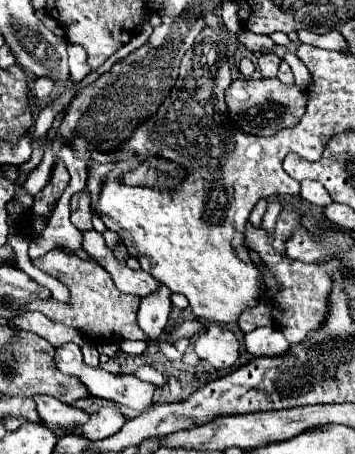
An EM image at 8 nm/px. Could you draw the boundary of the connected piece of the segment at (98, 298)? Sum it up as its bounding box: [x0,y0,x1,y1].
[23,248,147,344]

